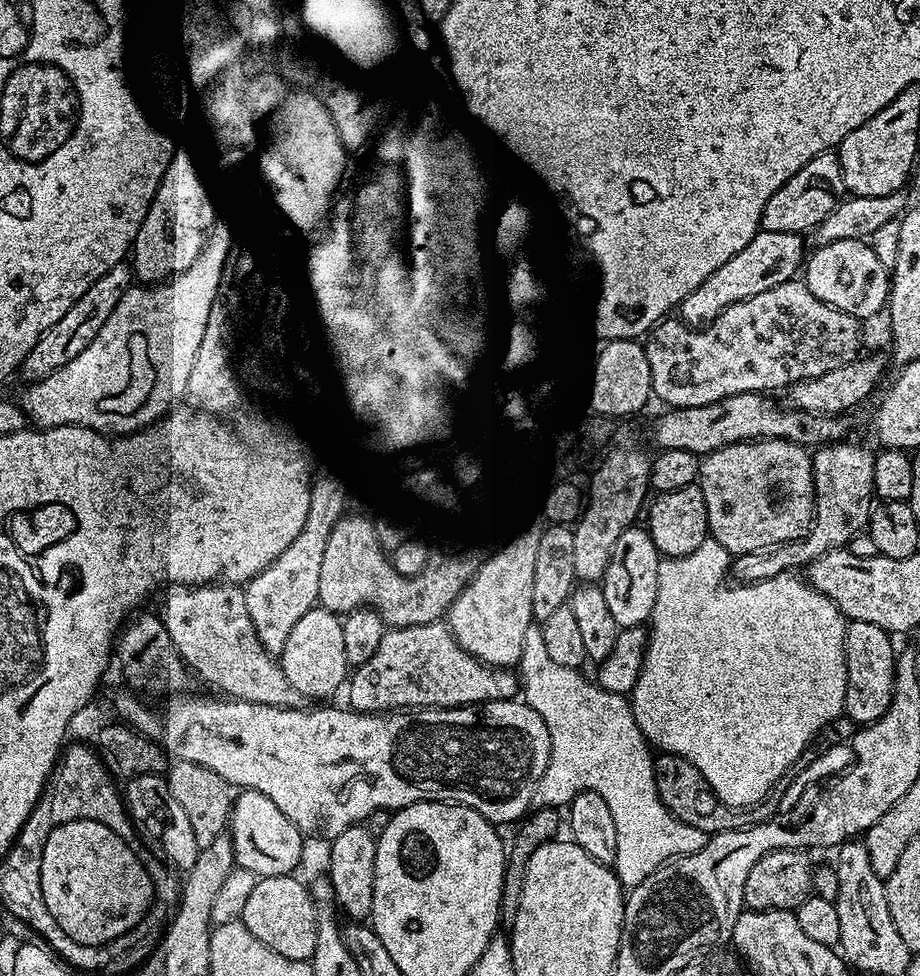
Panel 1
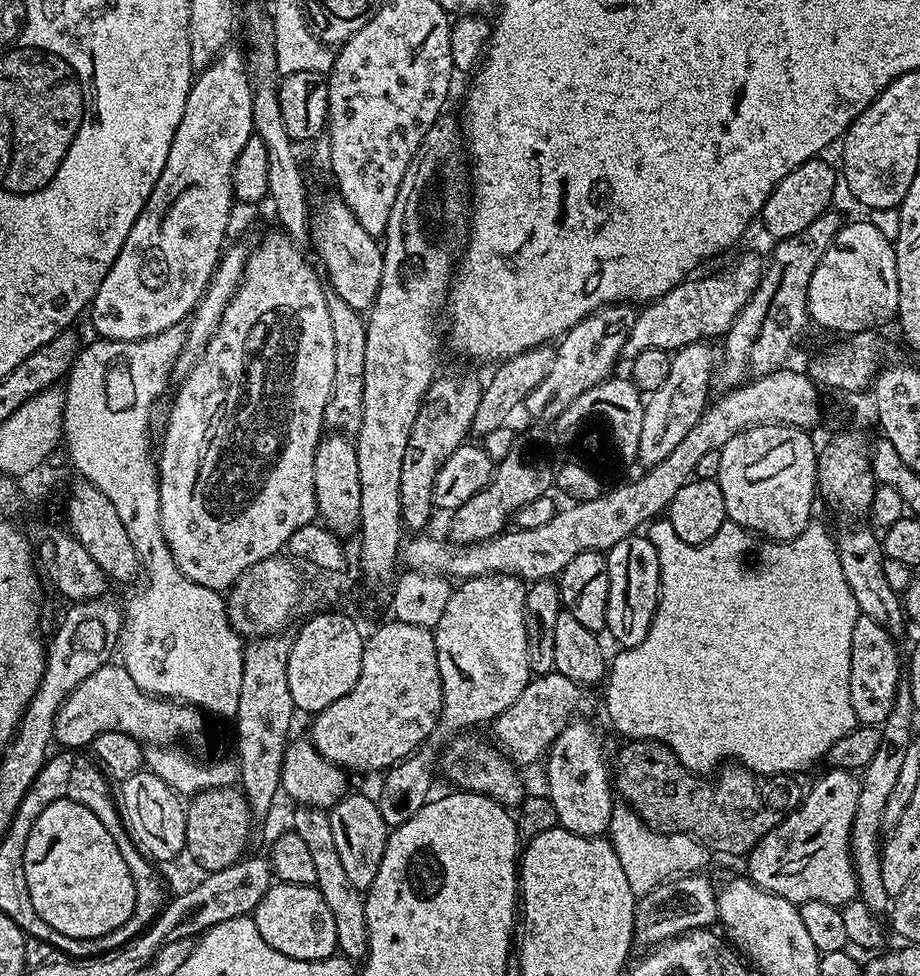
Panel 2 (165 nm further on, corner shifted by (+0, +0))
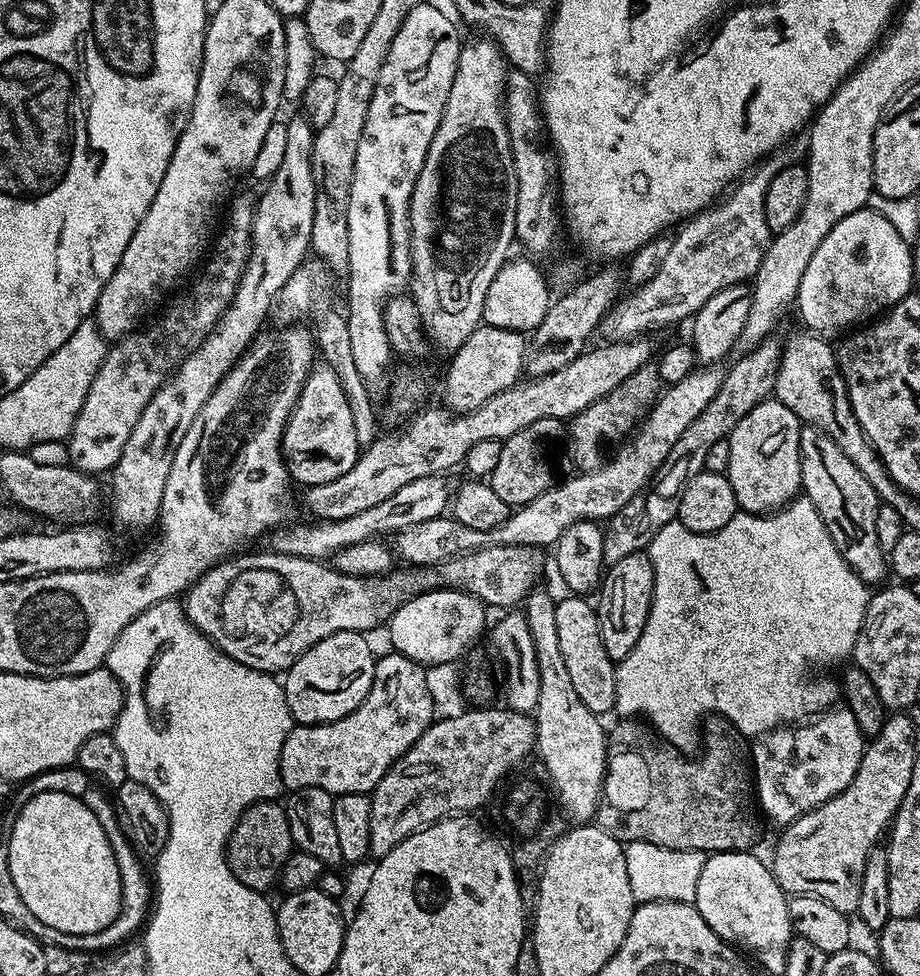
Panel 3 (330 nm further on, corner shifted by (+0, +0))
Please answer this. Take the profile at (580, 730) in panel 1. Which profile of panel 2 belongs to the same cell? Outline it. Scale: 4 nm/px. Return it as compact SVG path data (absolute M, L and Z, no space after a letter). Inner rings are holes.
M620 802L614 808L614 831L610 836L614 850L618 854L618 862L622 862L622 870L626 873L626 882L630 882L630 890L637 898L657 888L665 880L673 879L681 874L696 874L708 864L709 849L696 843L691 836L668 836L665 832L654 832L633 808Z

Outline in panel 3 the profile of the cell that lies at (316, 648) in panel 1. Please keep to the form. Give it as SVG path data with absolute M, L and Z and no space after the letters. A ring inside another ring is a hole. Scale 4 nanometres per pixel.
M339 632L322 638L302 654L283 677L286 702L296 724L329 724L350 714L363 700L374 682L377 657L372 656L369 637L362 632Z

